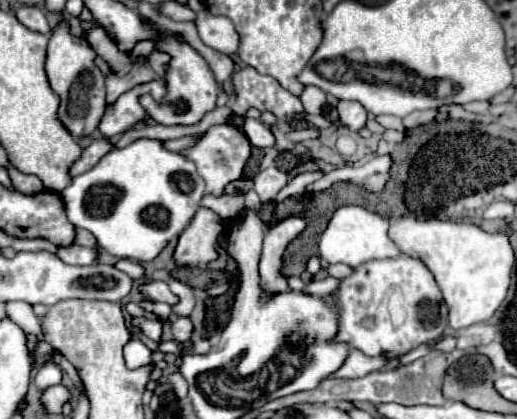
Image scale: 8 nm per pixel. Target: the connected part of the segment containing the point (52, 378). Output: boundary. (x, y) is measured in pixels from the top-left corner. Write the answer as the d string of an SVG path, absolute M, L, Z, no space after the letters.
M45 362L35 374L35 384L41 390L45 390L49 386L55 386L59 382L61 382L61 368L57 364L53 364L53 362Z

